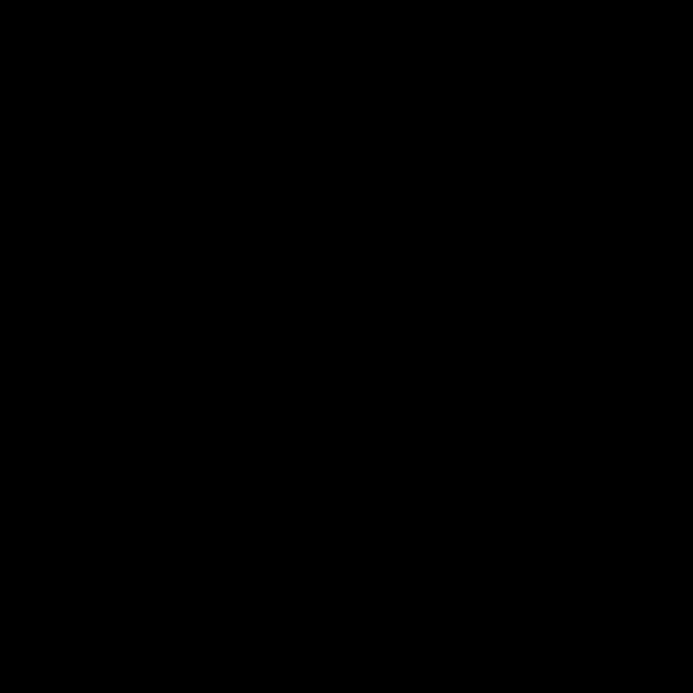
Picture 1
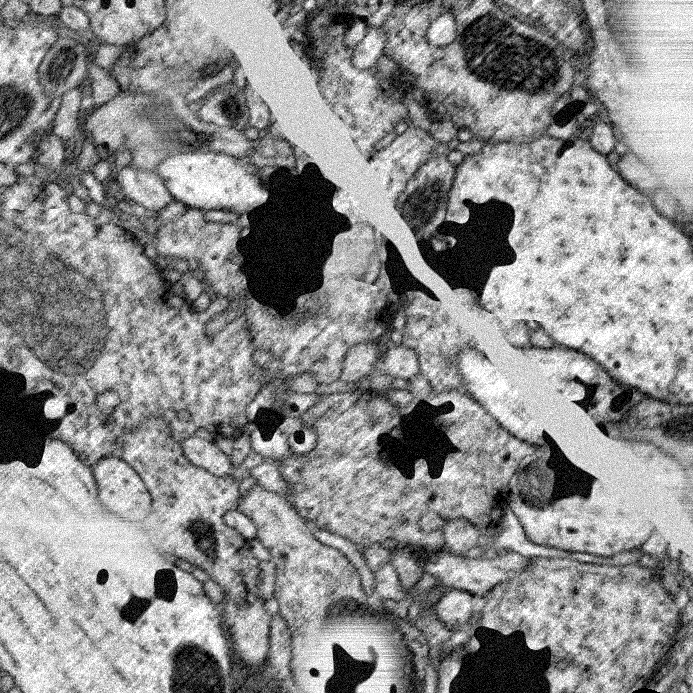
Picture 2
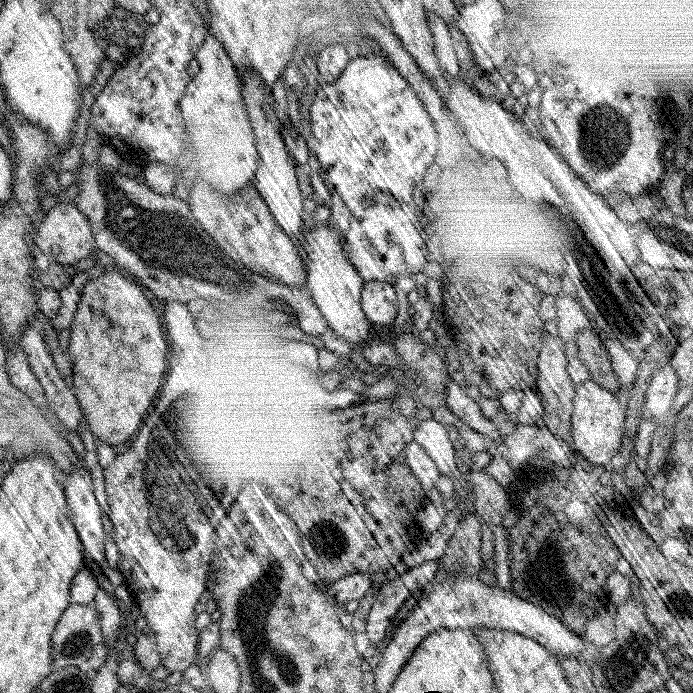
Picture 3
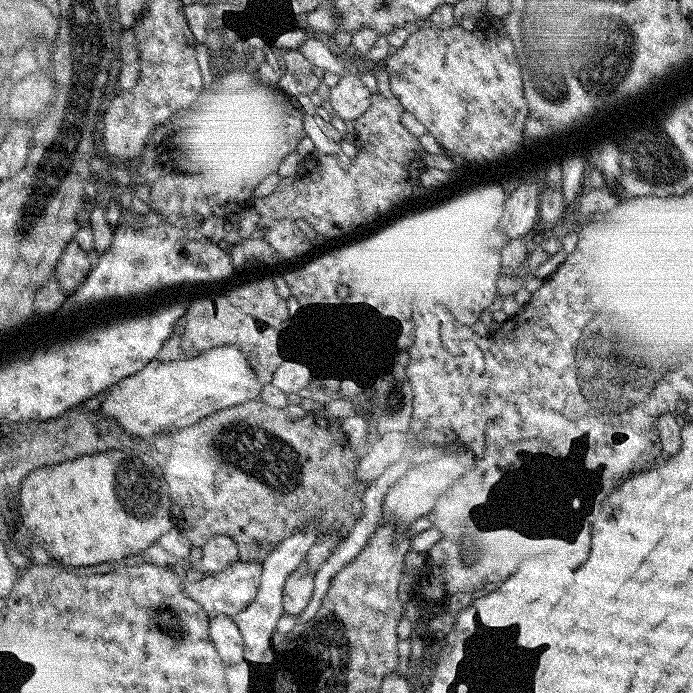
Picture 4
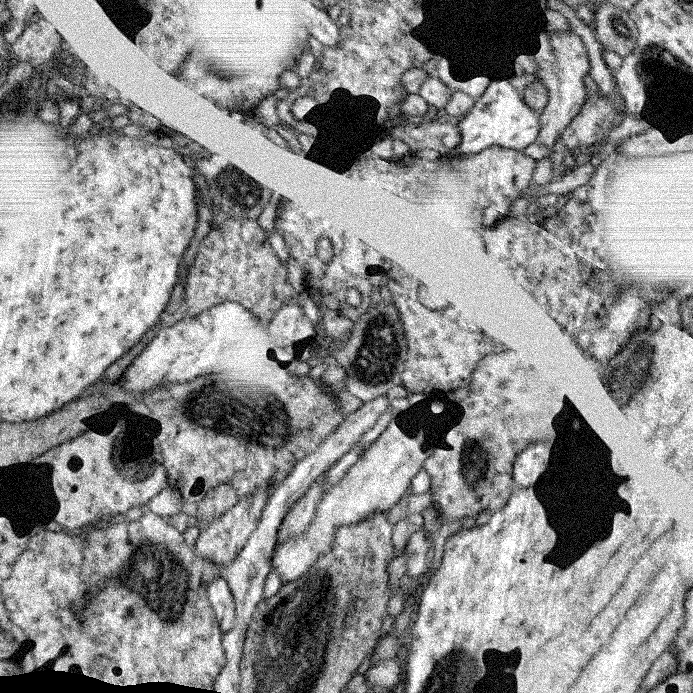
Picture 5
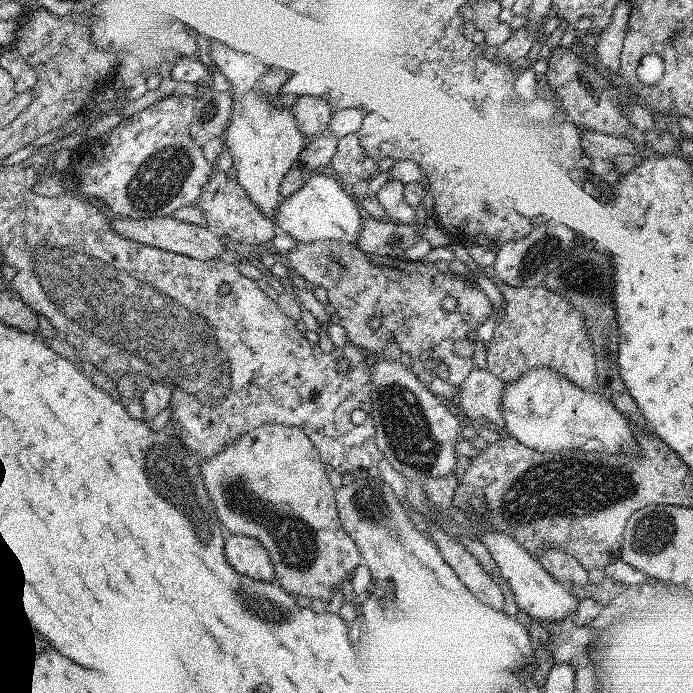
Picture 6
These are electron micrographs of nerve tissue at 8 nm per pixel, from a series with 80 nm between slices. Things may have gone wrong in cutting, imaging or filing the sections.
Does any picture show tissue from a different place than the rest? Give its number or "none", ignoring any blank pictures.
3

